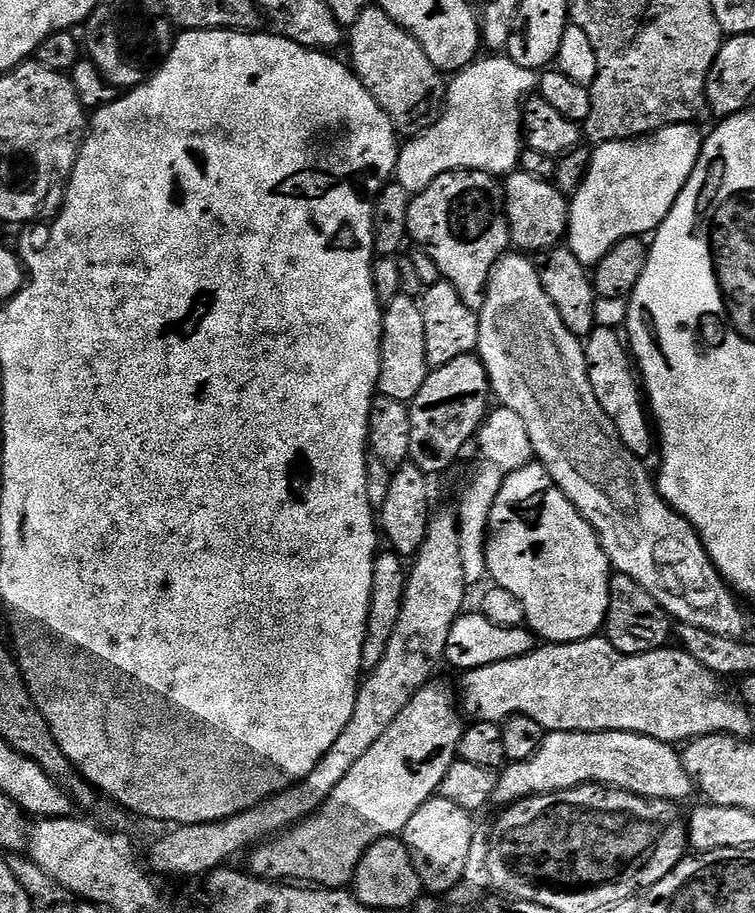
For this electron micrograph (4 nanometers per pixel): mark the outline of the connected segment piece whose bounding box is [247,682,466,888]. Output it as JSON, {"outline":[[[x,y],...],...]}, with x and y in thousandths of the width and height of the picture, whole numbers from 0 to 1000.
{"outline":[[[577,748],[563,749],[554,756],[554,760],[548,760],[548,765],[543,765],[543,769],[538,769],[532,782],[522,786],[522,795],[517,795],[517,800],[511,800],[511,804],[506,804],[506,808],[501,808],[501,813],[495,813],[495,817],[479,826],[479,830],[474,830],[458,852],[442,861],[442,870],[432,874],[429,882],[415,894],[407,894],[359,922],[346,923],[332,930],[327,939],[332,958],[343,959],[346,964],[407,966],[413,970],[454,973],[465,969],[466,958],[479,944],[482,932],[491,924],[513,916],[528,917],[534,912],[538,900],[548,896],[548,892],[566,876],[581,869],[585,852],[591,852],[591,843],[596,843],[607,830],[607,813],[612,813],[617,796],[600,750],[597,754],[593,749]]]}

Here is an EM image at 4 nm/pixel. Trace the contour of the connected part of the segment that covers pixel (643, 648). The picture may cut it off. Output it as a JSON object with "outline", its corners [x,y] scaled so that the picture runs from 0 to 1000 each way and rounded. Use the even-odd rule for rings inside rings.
{"outline":[[[816,627],[807,637],[807,668],[801,675],[799,696],[830,719],[844,719],[881,709],[893,697],[893,680],[885,669],[856,647],[840,633]]]}

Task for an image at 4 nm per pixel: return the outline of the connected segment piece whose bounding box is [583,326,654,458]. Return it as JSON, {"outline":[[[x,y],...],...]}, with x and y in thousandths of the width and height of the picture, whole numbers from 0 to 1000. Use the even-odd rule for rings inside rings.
{"outline":[[[791,357],[772,373],[776,388],[776,405],[781,410],[781,423],[787,423],[787,436],[792,436],[792,445],[803,449],[803,458],[813,462],[813,471],[819,471],[819,480],[834,493],[834,497],[858,502],[866,495],[866,464],[856,446],[856,434],[845,415],[844,404],[834,389],[834,382],[811,359]]]}

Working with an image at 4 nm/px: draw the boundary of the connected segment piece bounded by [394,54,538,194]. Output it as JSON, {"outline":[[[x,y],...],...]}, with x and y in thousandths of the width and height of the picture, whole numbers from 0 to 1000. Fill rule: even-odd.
{"outline":[[[670,59],[642,62],[626,66],[597,84],[583,126],[531,161],[522,197],[544,212],[564,208],[575,195],[612,184],[646,188],[658,195],[685,187],[697,158],[691,119],[697,107],[711,100],[713,83],[706,76],[686,72]]]}

